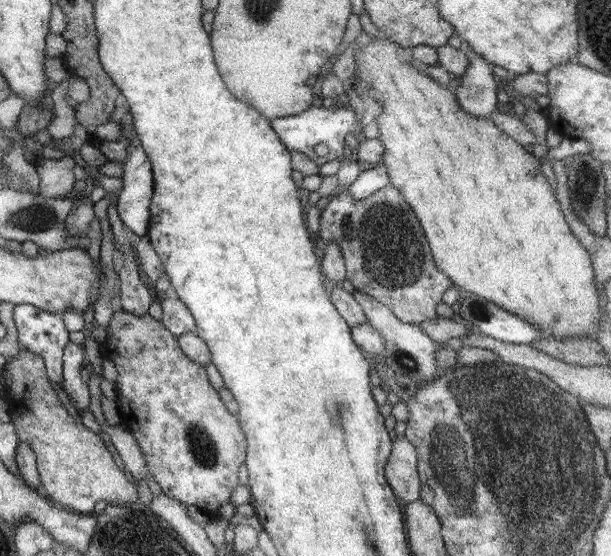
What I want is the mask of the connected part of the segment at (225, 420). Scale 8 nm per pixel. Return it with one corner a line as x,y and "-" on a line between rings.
120,311
112,314
105,329
108,336
99,344
99,354
113,361
117,371
115,402
120,423
133,433
152,479
164,496
178,504
197,507
203,513
216,513
220,506
229,503
232,489
239,484
238,469
245,461
247,445
236,416
226,410
208,383
204,368
182,353
175,337
160,321
148,314
136,316

